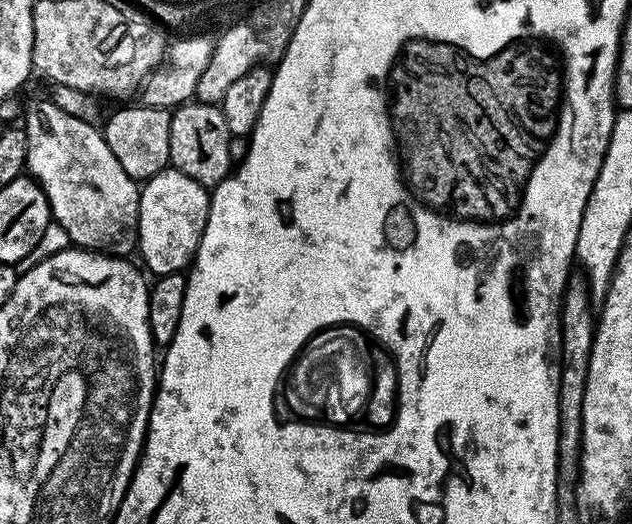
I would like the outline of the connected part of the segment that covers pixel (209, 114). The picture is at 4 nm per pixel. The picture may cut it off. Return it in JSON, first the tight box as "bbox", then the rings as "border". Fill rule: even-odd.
{"bbox":[168,101,232,189],"border":[[[191,101],[173,108],[168,129],[168,153],[173,170],[192,177],[192,181],[202,187],[213,189],[223,183],[232,170],[230,142],[232,136],[221,106]]]}

